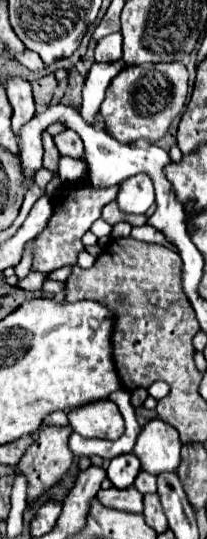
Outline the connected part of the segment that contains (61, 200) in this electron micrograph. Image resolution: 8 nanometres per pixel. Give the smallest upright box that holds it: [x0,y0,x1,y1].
[31,183,119,273]

